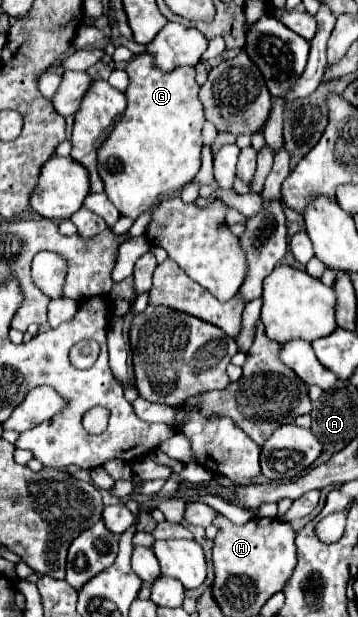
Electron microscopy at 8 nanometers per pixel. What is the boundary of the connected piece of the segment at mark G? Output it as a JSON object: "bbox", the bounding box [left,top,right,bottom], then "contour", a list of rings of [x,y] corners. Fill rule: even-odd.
{"bbox":[97,53,205,219],"contour":[[[141,53],[127,63],[125,73],[129,75],[129,87],[125,91],[127,111],[123,113],[123,117],[117,121],[109,137],[99,147],[97,171],[105,183],[105,193],[109,201],[115,203],[121,215],[137,219],[143,211],[153,209],[153,201],[163,191],[175,191],[197,175],[201,167],[201,147],[203,147],[201,129],[205,123],[205,115],[197,97],[199,85],[195,83],[193,67],[181,67],[165,75],[153,67],[153,59],[147,53],[145,55]]]}

